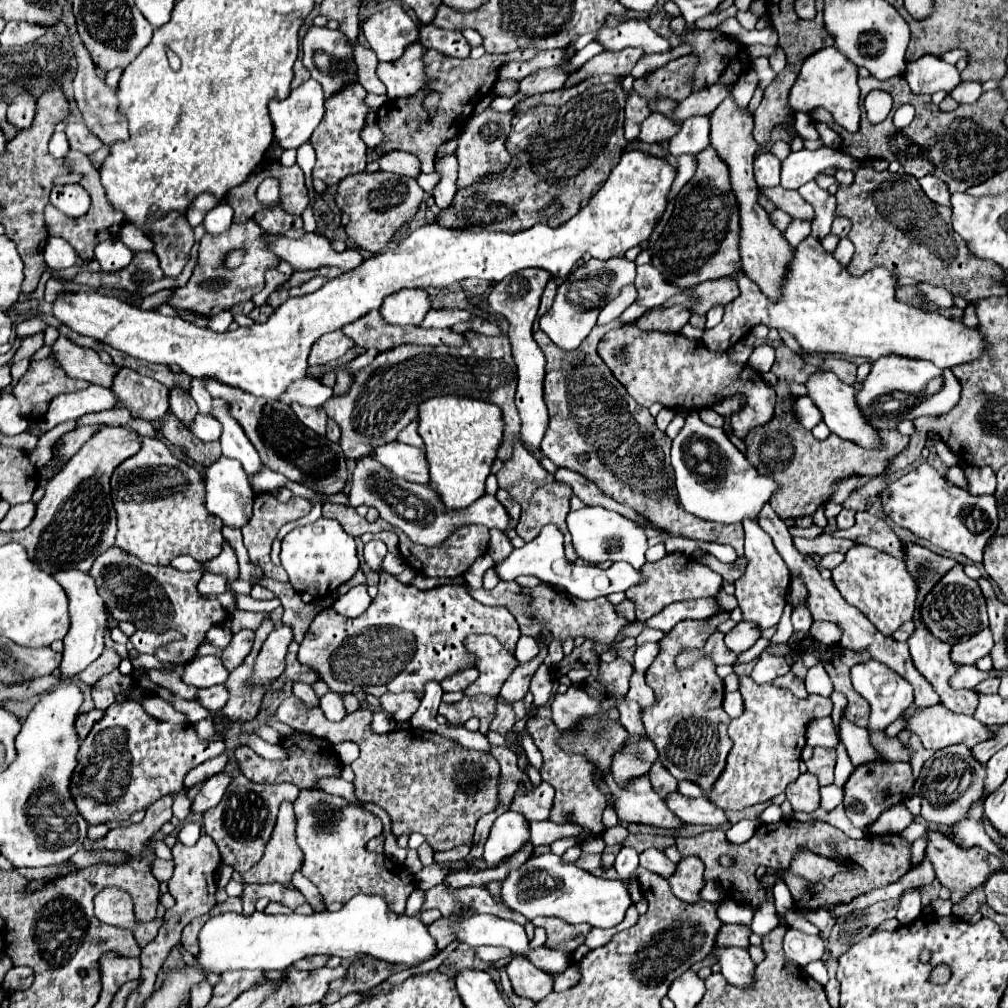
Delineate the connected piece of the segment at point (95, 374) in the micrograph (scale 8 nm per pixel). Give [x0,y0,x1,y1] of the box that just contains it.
[53,337,119,387]

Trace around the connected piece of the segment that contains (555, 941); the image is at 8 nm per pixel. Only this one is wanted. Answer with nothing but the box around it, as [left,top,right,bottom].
[533,917,589,954]

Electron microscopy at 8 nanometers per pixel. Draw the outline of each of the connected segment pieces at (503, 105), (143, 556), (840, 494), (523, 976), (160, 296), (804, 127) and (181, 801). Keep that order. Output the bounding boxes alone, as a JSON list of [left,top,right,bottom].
[[491,93,527,111],[111,437,225,565],[829,477,859,503],[505,955,553,1001],[142,289,173,310],[795,113,819,139],[173,793,191,821]]

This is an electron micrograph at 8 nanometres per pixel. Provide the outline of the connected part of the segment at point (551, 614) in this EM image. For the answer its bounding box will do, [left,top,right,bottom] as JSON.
[467,581,633,645]

